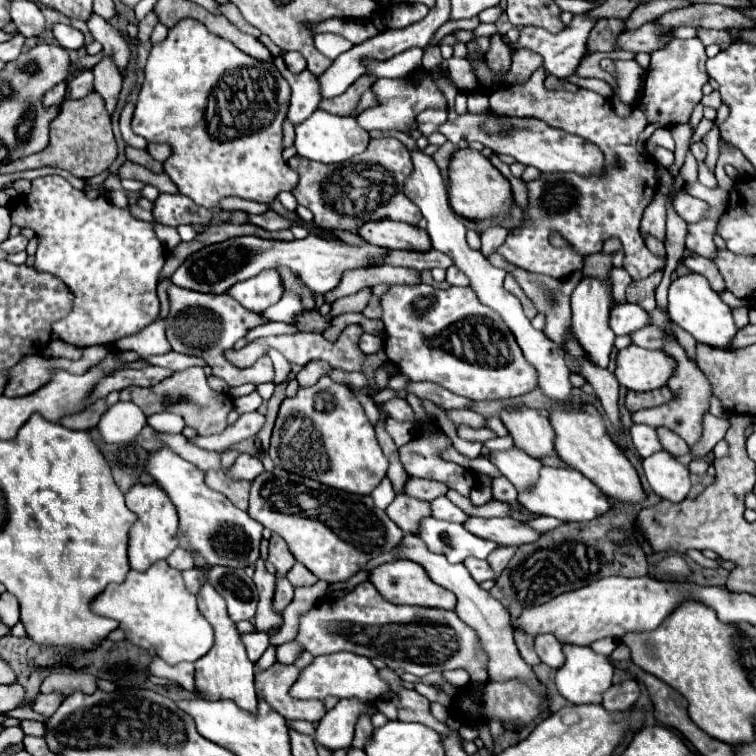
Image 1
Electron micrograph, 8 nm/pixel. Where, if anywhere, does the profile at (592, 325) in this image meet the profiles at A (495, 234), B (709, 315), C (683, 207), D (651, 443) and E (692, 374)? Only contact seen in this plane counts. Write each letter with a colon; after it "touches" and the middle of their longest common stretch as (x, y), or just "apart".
A: apart
B: apart
C: apart
D: apart
E: apart

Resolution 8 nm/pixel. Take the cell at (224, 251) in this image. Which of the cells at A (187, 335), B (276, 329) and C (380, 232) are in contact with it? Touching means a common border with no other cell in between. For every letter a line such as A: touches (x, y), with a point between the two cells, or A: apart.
A: touches (197, 290)
B: apart
C: touches (378, 245)

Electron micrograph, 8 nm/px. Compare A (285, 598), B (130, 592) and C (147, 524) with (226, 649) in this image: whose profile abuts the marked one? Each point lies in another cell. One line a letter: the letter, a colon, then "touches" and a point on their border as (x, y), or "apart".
A: apart
B: touches (210, 626)
C: apart

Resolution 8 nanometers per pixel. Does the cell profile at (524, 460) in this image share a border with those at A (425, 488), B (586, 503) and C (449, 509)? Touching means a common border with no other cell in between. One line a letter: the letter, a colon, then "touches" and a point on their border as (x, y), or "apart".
A: apart
B: touches (534, 481)
C: apart

